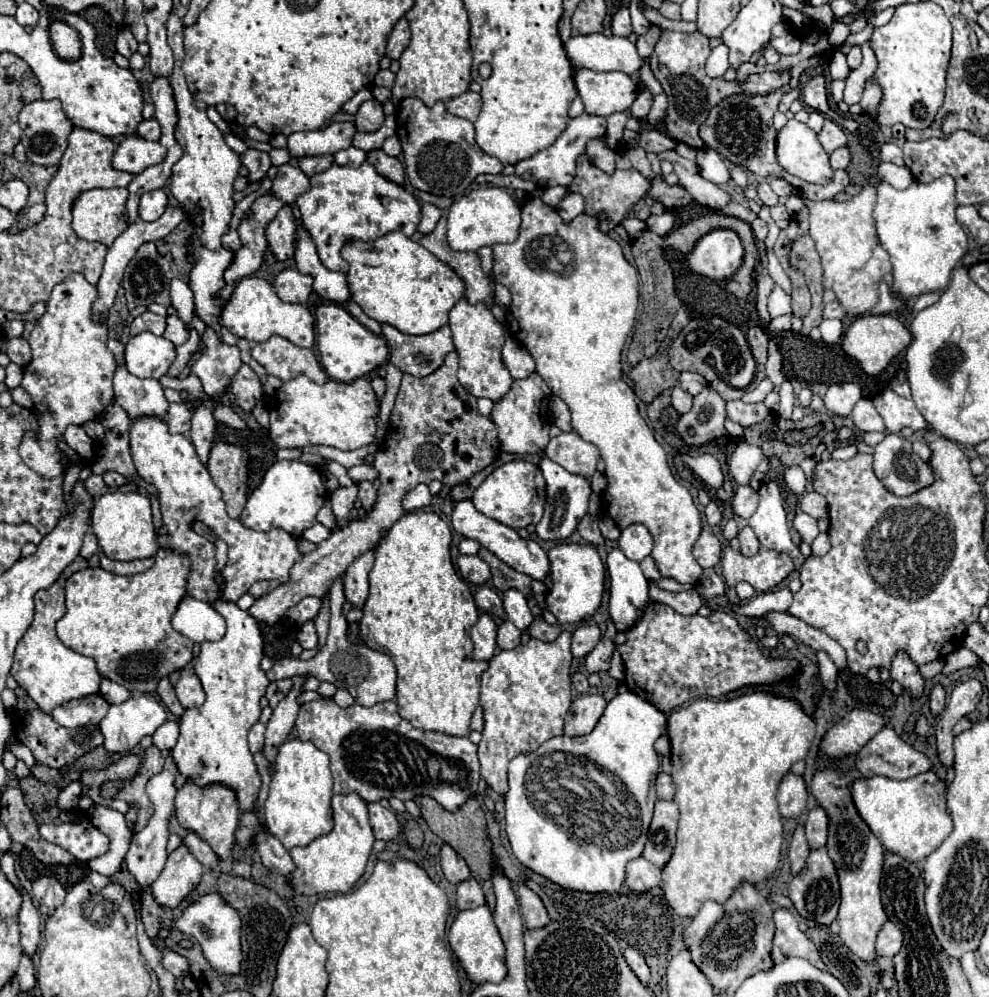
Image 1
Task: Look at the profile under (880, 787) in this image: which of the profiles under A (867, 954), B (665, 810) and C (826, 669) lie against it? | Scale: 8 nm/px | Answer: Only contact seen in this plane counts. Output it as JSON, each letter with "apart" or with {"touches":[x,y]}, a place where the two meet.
{"A":{"touches":[863,819]},"B":"apart","C":"apart"}

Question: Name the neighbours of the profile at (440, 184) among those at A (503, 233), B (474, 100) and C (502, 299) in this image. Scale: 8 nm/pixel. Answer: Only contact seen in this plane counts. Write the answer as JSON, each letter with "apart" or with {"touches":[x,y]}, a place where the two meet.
{"A":{"touches":[463,193]},"B":{"touches":[456,114]},"C":"apart"}

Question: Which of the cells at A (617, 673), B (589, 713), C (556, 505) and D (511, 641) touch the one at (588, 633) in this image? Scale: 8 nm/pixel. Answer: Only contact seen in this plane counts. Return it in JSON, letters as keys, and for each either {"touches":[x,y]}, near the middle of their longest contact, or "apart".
{"A":"apart","B":"apart","C":"apart","D":"apart"}

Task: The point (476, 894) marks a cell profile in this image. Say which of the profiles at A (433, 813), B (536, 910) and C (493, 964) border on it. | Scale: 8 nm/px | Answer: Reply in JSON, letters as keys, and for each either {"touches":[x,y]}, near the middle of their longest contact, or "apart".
{"A":{"touches":[480,887]},"B":"apart","C":{"touches":[471,908]}}

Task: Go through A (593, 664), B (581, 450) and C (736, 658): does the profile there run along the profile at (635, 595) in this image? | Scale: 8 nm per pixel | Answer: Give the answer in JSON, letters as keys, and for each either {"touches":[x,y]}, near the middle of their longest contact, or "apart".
{"A":{"touches":[614,625]},"B":"apart","C":{"touches":[640,618]}}

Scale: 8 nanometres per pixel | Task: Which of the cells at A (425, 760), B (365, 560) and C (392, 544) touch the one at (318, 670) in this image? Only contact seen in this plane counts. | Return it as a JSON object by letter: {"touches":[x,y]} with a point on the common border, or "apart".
{"A":{"touches":[373,704]},"B":{"touches":[343,589]},"C":{"touches":[391,660]}}

